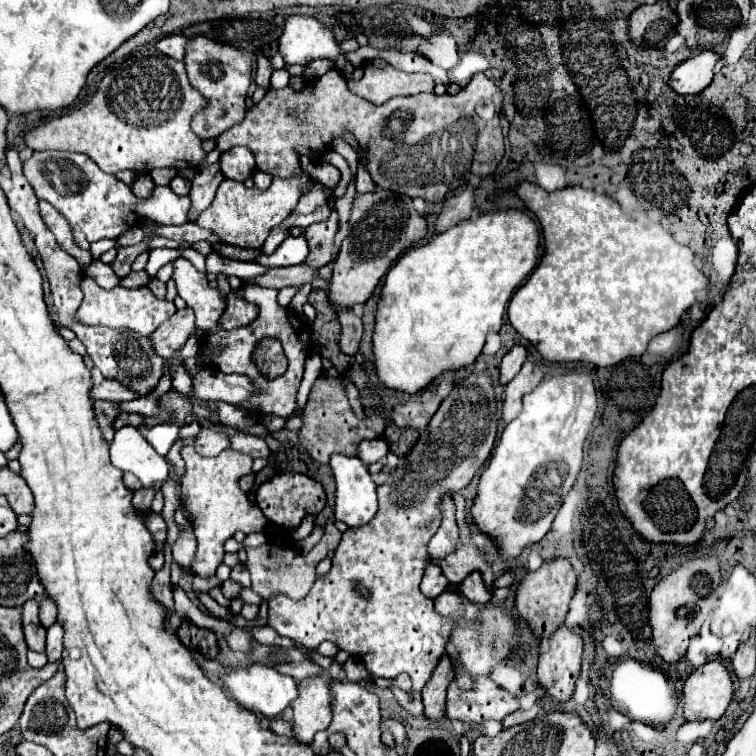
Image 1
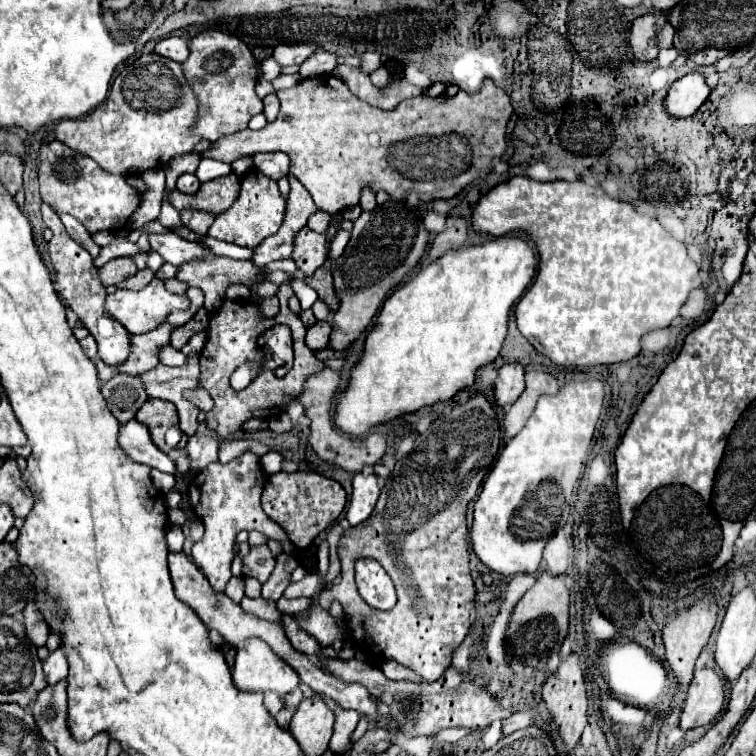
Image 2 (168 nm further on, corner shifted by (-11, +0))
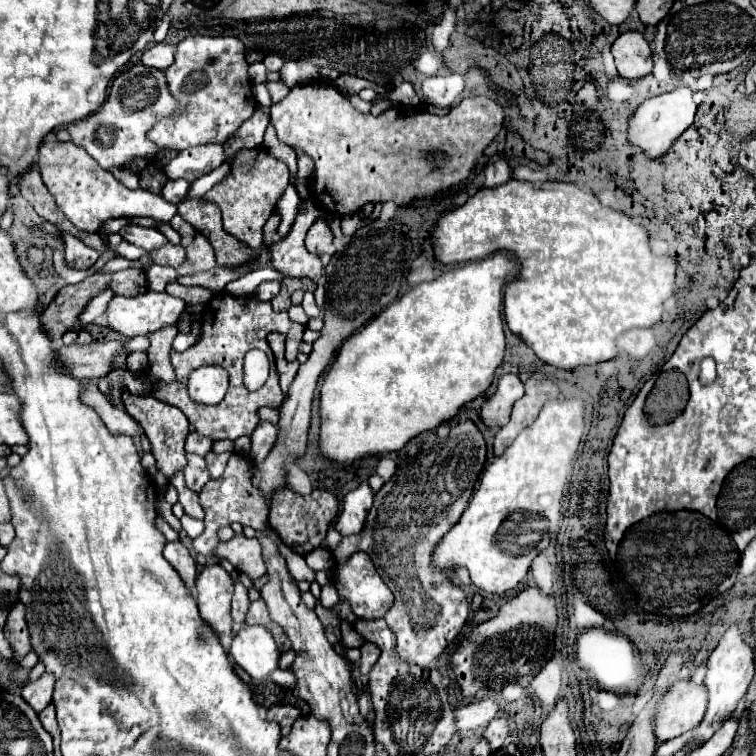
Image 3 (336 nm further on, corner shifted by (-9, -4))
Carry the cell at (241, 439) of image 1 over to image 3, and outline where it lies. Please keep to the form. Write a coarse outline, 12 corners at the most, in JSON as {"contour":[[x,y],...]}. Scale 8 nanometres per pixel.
{"contour":[[208,452],[206,464],[212,478],[224,474],[232,452]]}

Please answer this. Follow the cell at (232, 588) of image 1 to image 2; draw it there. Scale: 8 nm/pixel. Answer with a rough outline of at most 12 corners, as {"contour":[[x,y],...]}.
{"contour":[[245,577],[245,596],[261,596],[262,584]]}

